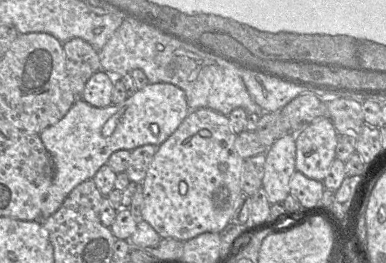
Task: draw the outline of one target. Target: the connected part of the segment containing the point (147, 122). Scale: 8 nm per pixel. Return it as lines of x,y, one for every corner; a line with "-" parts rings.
148,83
123,103
105,108
91,106
82,98
77,99
60,121
40,133
54,166
52,184
42,203
41,219
56,212
76,186
93,179
113,153
132,151
143,145
160,146
176,131
189,112
185,93
170,83

